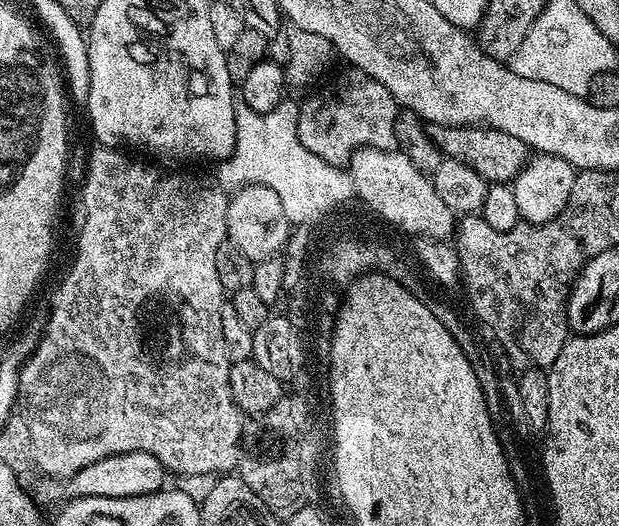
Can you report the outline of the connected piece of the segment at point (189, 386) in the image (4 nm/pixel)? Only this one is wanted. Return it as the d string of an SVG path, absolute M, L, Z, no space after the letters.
M118 148L111 155L96 154L83 181L82 204L85 211L78 232L80 246L75 246L67 285L64 285L63 293L59 293L59 301L56 301L51 329L43 335L20 373L18 409L26 419L26 427L30 427L35 468L49 473L52 476L49 478L67 479L82 471L82 467L90 467L90 463L98 463L100 459L123 453L145 453L154 455L154 459L158 459L158 463L162 463L169 474L181 473L184 477L209 476L208 478L231 474L240 464L240 436L244 434L246 417L230 395L232 360L228 354L226 339L222 335L222 307L226 303L226 294L222 283L218 283L218 267L214 263L214 255L218 255L218 247L225 244L228 235L226 211L230 197L225 186L220 183L215 185L208 177L167 173L166 170L159 169L156 165L147 165L136 157L130 162L123 162Z

